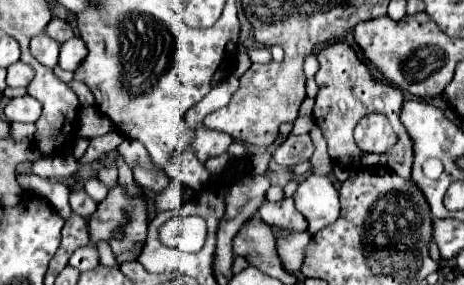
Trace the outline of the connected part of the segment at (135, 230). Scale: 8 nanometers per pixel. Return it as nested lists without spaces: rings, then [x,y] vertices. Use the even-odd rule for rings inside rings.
[[[121,185],[113,187],[105,201],[97,205],[97,211],[89,219],[91,243],[105,239],[109,241],[115,255],[131,249],[137,241],[145,241],[147,235],[147,201],[145,197],[131,199]],[[125,225],[123,241],[113,241],[113,229]]]

